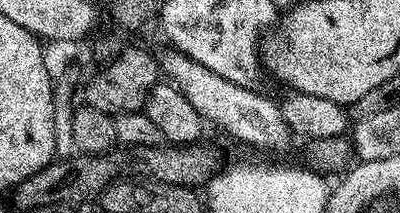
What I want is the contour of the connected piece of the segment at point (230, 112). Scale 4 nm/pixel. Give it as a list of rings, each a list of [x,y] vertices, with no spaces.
[[[167,48],[157,59],[160,71],[187,97],[189,104],[193,104],[193,108],[197,108],[199,115],[208,123],[213,122],[249,146],[261,146],[267,150],[290,148],[293,133],[289,124],[285,124],[278,101],[274,102],[273,99],[258,94],[258,89],[238,86],[217,76],[217,72],[209,72],[205,64],[197,64],[197,60],[174,48]]]

